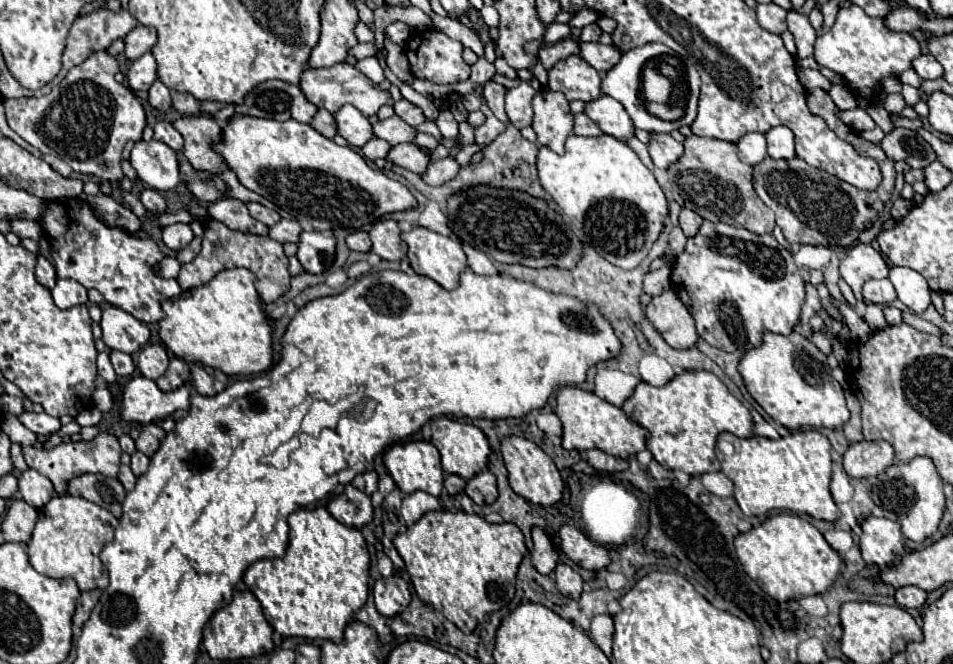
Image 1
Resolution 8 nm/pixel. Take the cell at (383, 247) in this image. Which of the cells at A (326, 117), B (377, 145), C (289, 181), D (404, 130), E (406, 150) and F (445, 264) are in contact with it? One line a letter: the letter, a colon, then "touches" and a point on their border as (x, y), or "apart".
A: apart
B: apart
C: touches (377, 221)
D: apart
E: apart
F: touches (405, 243)

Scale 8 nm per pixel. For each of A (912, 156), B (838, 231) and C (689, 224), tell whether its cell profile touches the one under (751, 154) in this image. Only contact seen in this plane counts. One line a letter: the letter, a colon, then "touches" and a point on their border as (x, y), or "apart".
A: apart
B: touches (760, 160)
C: apart

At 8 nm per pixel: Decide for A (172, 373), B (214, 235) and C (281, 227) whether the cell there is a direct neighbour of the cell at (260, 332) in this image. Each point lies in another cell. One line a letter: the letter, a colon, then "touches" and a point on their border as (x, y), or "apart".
A: touches (182, 360)
B: touches (232, 268)
C: apart

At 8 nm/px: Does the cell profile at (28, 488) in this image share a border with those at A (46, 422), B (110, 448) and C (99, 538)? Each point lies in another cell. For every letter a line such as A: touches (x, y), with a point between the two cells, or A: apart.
A: apart
B: touches (44, 476)
C: touches (46, 502)

